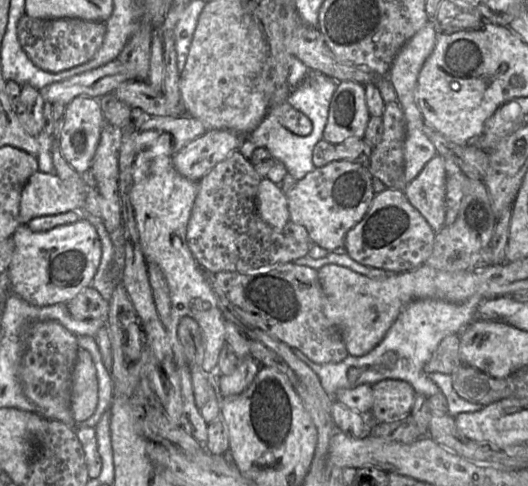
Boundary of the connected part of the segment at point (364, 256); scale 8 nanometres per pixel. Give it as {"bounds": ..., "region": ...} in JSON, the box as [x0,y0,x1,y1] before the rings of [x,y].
{"bounds":[343,188,435,274],"region":[[[386,188],[374,196],[365,216],[347,232],[343,251],[362,265],[397,274],[424,265],[432,252],[435,234],[403,190]]]}

